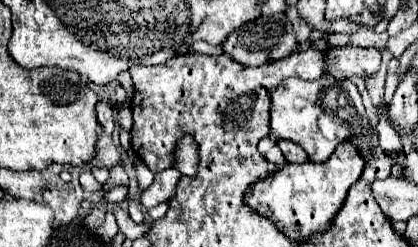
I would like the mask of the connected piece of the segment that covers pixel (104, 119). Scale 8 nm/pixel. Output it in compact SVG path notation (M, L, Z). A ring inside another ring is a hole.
M100 101L96 105L96 113L98 113L98 123L102 125L104 133L110 137L112 131L114 131L114 125L116 125L116 121L114 121L114 107L104 103L104 101Z

